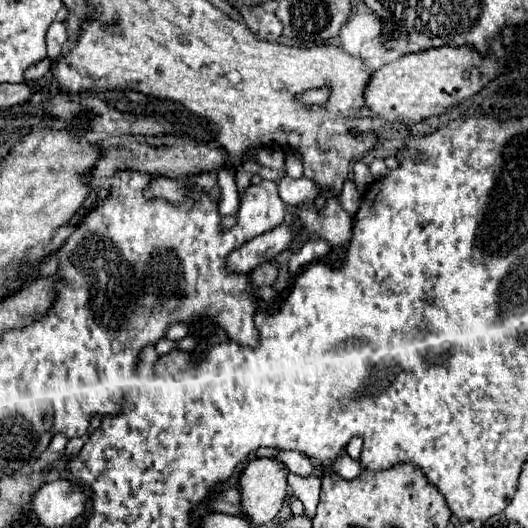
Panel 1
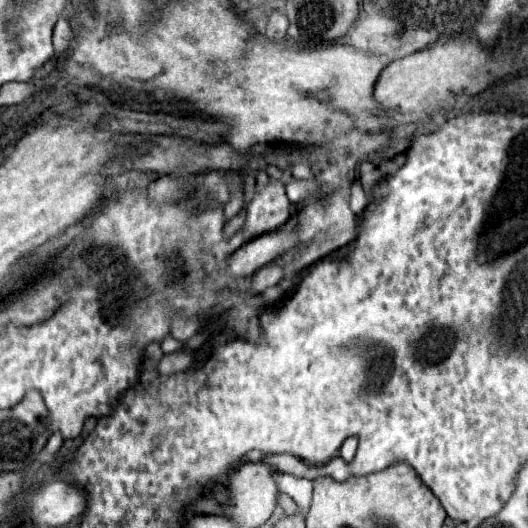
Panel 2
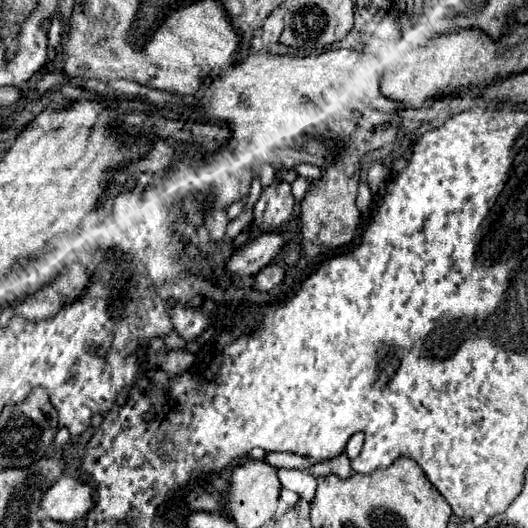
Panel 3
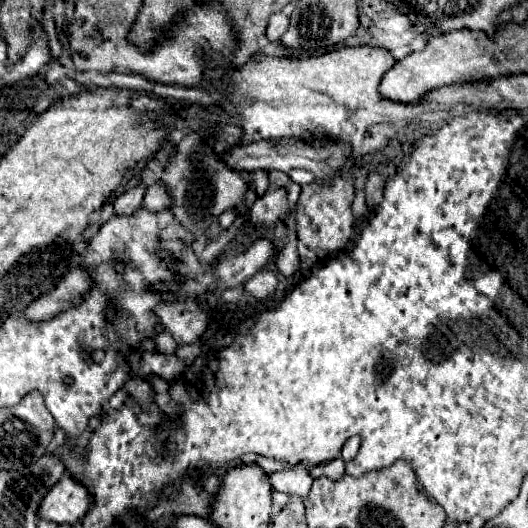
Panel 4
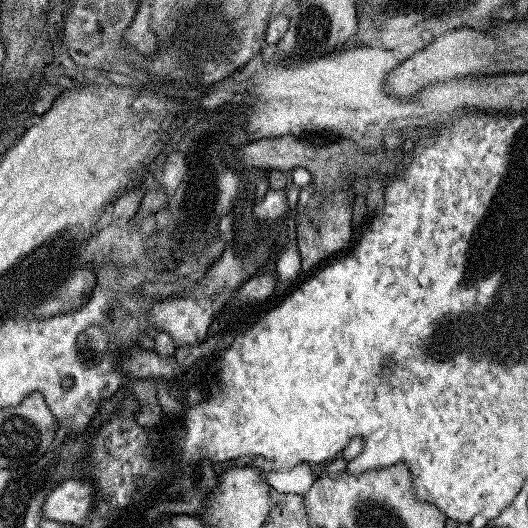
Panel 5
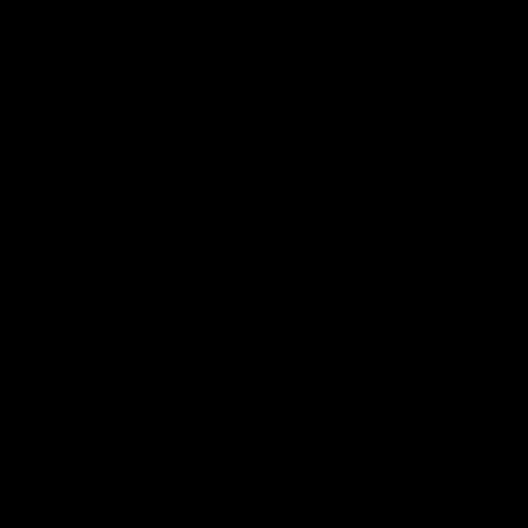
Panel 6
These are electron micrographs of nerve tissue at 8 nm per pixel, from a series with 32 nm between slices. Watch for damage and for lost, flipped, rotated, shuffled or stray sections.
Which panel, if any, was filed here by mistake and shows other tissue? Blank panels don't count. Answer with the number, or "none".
none

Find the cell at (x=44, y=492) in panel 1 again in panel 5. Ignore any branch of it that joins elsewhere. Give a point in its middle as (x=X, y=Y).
(x=71, y=504)

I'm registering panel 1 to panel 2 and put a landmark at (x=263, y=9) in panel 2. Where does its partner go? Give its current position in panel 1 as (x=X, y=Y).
(x=257, y=11)

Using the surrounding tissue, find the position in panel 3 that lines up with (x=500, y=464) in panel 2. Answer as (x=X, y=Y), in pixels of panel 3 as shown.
(x=505, y=461)

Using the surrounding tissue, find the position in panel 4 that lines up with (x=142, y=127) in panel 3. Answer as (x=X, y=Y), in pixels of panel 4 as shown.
(x=147, y=124)

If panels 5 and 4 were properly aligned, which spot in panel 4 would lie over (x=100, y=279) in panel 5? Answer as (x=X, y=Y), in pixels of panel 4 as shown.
(x=100, y=279)

